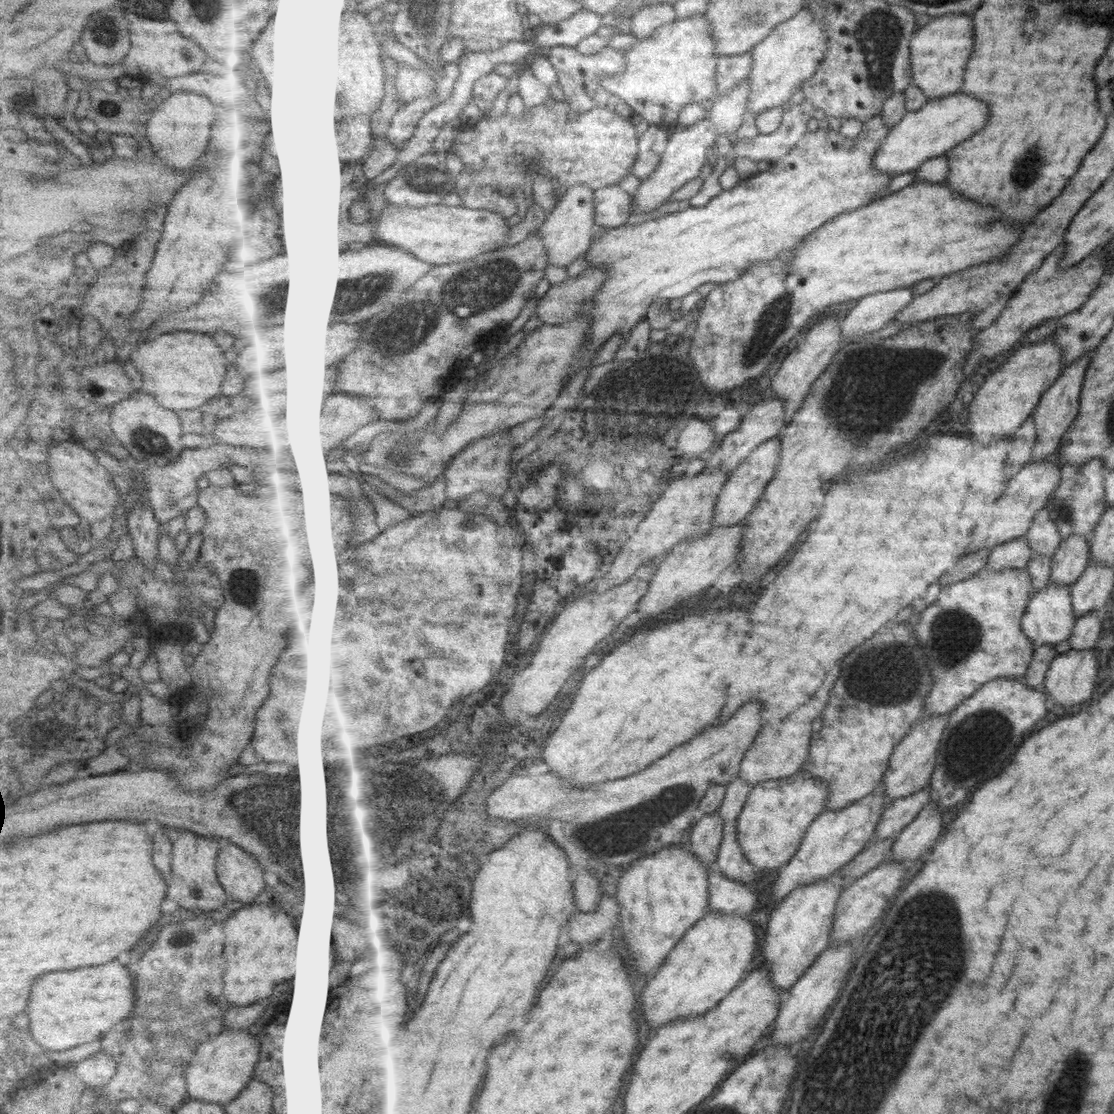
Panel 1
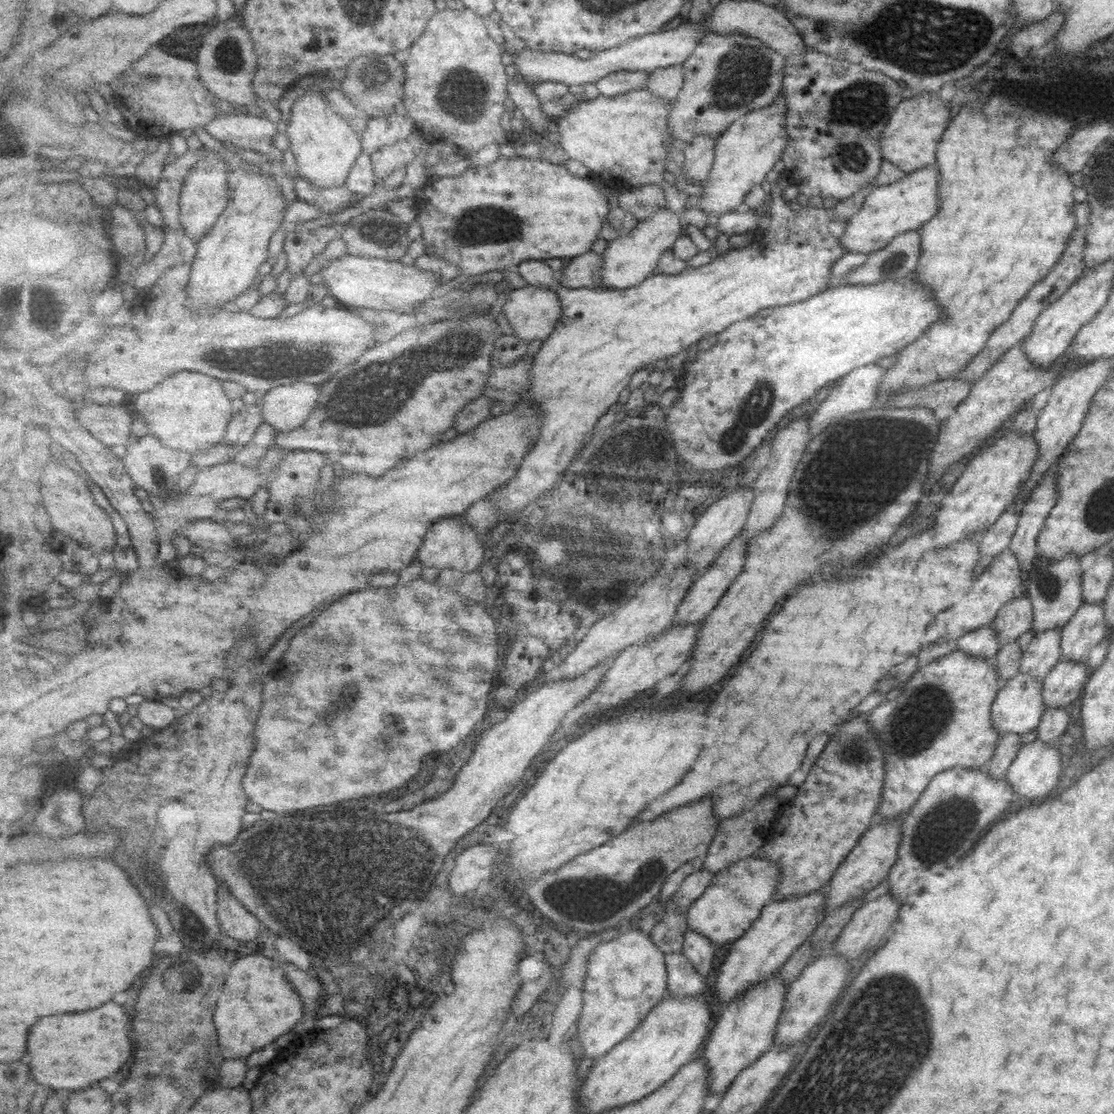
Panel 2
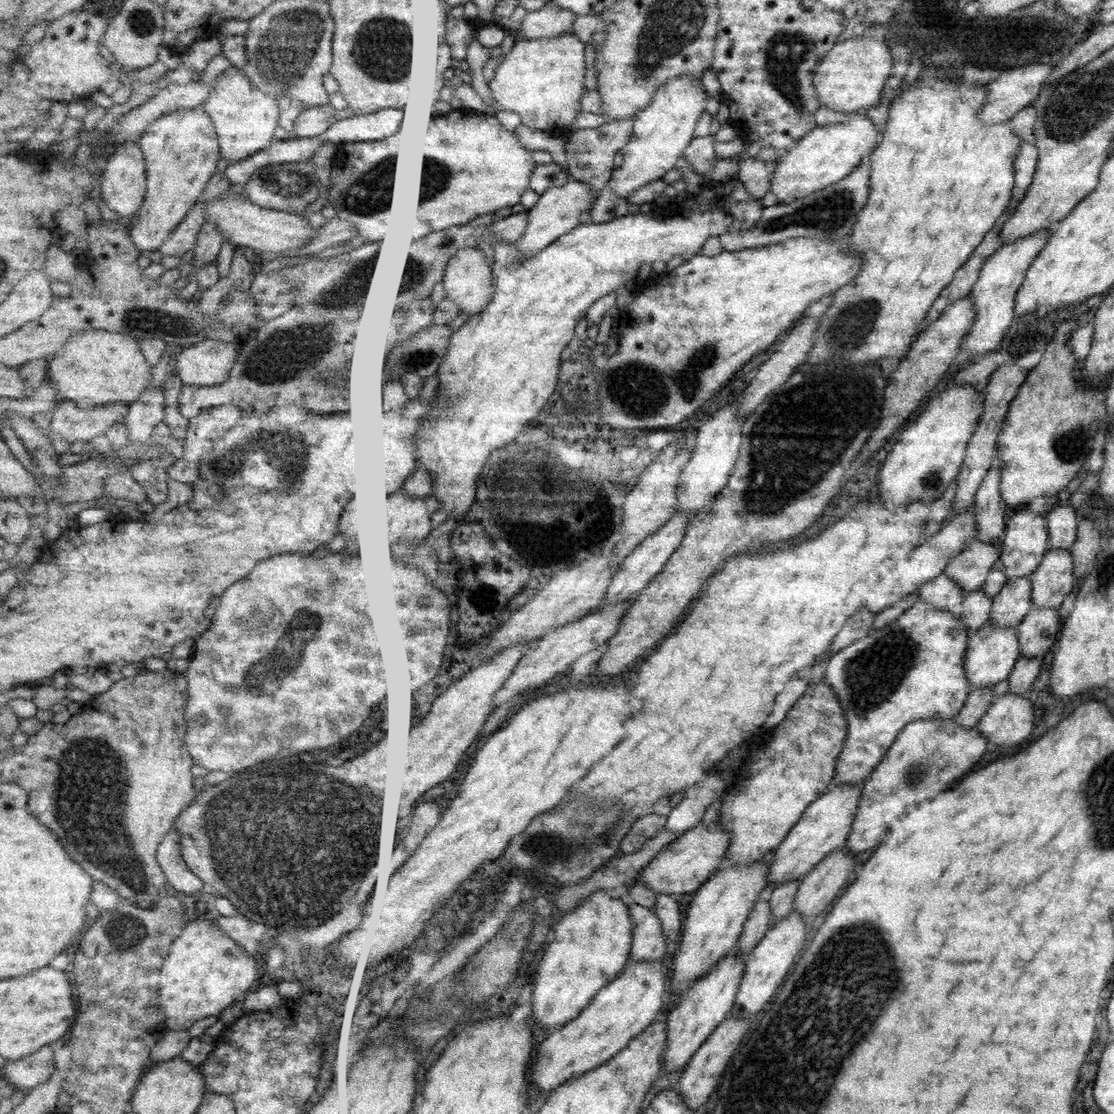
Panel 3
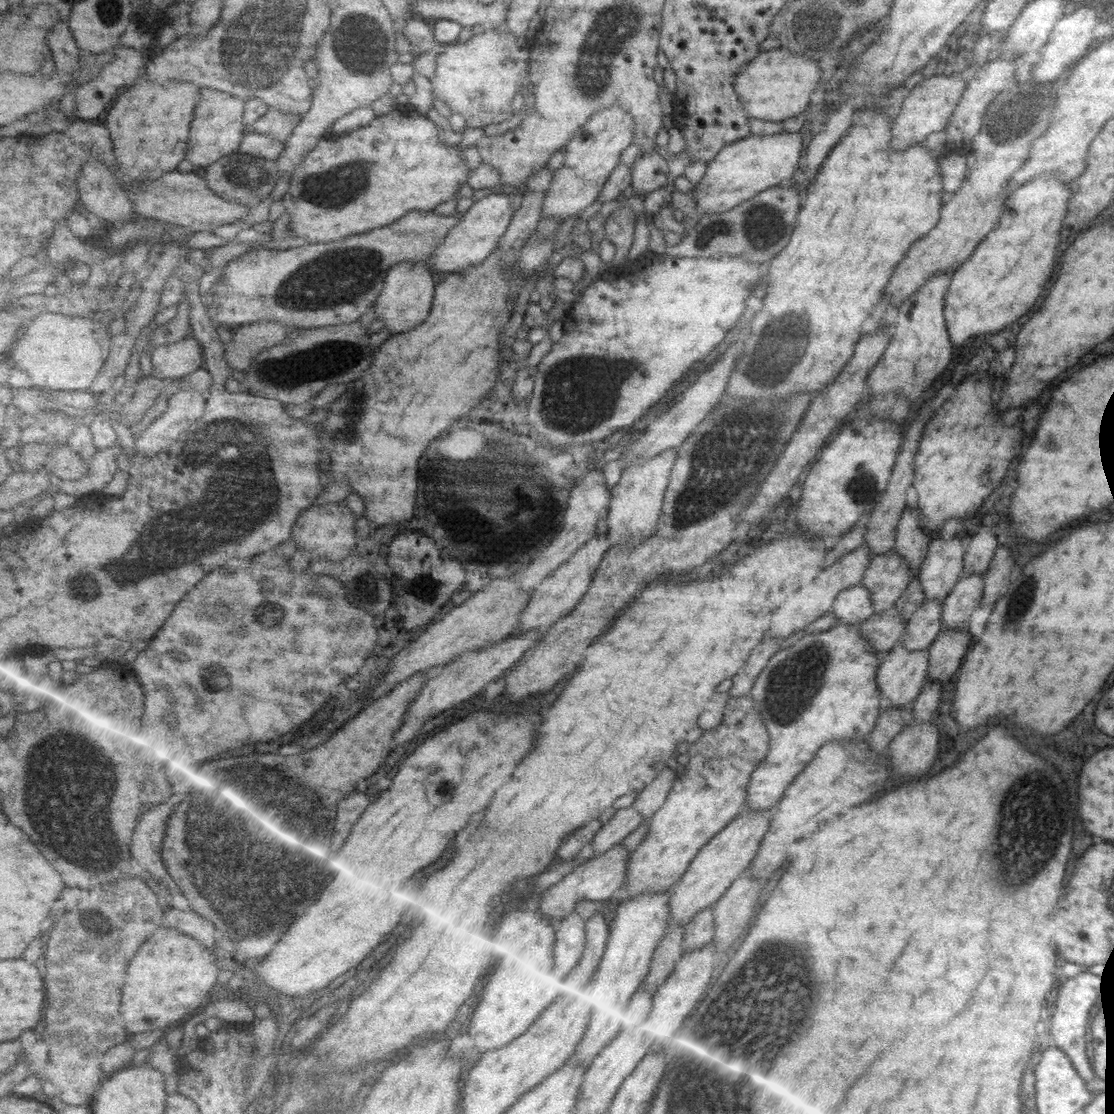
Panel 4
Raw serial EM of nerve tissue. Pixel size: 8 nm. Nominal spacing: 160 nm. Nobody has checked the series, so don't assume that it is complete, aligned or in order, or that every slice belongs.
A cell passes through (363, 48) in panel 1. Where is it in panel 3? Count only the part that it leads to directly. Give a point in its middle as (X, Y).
(246, 119)

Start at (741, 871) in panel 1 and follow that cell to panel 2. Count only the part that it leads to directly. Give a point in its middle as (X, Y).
(700, 949)

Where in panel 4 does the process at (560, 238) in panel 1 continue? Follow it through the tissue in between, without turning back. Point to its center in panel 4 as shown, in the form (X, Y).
(409, 290)

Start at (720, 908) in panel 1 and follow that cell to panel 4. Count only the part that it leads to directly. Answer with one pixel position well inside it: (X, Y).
(572, 932)

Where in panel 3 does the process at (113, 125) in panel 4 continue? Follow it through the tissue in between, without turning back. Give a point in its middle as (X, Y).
(183, 151)

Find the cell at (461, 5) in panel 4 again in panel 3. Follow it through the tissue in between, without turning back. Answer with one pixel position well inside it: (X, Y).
(552, 21)

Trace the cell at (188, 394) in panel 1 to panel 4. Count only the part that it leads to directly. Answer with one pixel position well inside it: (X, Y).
(60, 353)

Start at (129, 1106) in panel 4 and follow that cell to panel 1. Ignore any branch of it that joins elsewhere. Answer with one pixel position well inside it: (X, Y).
(224, 1066)

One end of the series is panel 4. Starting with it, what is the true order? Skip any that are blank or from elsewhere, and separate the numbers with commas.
4, 3, 2, 1

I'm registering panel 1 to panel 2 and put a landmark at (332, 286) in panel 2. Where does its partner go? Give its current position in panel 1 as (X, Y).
(356, 229)

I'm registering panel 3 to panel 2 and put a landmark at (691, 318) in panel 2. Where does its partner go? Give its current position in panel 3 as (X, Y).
(642, 262)

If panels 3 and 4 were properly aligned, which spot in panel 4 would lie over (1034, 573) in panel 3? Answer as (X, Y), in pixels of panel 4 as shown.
(958, 578)

